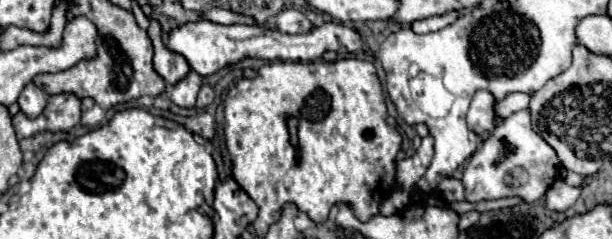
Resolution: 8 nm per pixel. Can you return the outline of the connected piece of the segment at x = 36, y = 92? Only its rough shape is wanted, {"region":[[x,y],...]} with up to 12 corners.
{"region":[[26,84],[18,104],[28,118],[40,116],[48,94]]}

